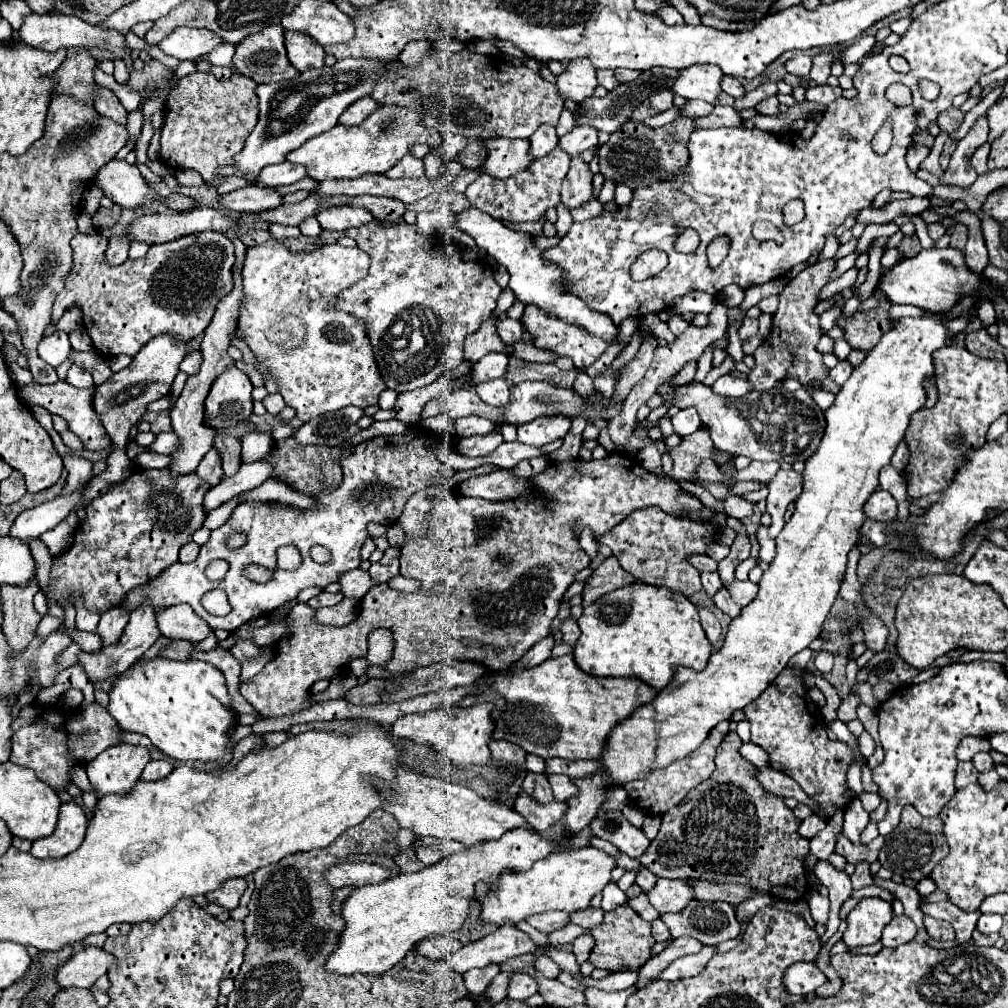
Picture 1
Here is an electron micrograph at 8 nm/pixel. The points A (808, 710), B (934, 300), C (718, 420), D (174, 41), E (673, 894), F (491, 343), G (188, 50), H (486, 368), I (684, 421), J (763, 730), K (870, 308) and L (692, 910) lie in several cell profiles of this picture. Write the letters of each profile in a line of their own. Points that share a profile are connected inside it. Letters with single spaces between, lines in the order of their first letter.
A J
B
C
D G
E
F
H
I
K
L

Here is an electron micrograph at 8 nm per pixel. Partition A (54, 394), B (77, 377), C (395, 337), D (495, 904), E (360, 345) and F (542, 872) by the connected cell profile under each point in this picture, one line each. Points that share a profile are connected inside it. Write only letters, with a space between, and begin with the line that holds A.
A
B
C
D F
E

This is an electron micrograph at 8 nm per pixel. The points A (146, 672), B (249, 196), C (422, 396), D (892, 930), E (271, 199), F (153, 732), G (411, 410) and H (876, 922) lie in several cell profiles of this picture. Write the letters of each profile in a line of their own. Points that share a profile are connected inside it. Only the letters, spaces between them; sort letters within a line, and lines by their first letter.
A F
B E
C G
D
H

